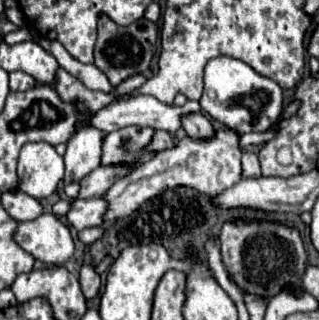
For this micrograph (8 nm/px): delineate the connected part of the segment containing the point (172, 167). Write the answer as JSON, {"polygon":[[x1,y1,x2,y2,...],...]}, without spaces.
{"polygon":[[216,130,216,138,212,140,198,142,192,138,182,138,178,146,158,152,150,162,138,166,126,178,114,182,114,186,110,186,110,190,102,196,106,200,106,214,102,214,100,228,110,230,110,226,114,226,118,220,130,216,134,210,138,210,140,204,162,194,166,188,190,186,202,194,216,196,222,190,234,186,242,178,242,164,240,164,242,152,238,140,240,138,234,130]]}

